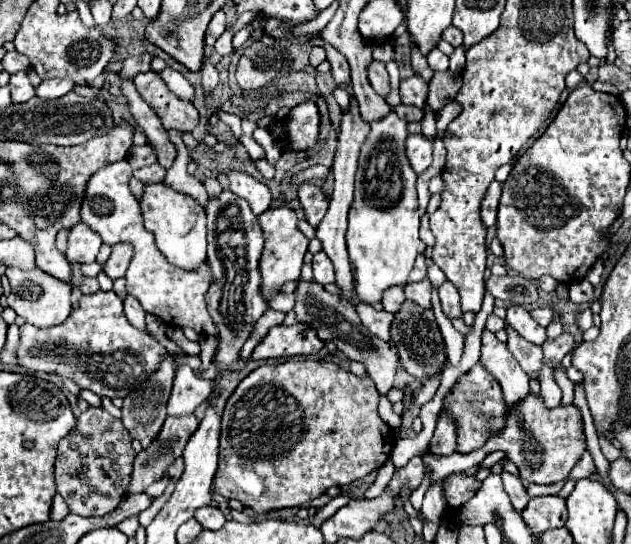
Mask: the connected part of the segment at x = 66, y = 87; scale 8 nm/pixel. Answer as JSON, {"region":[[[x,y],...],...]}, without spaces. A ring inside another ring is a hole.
{"region":[[[47,79],[41,81],[41,85],[35,89],[39,99],[57,99],[66,95],[73,89],[73,83],[67,83],[65,79]]]}

